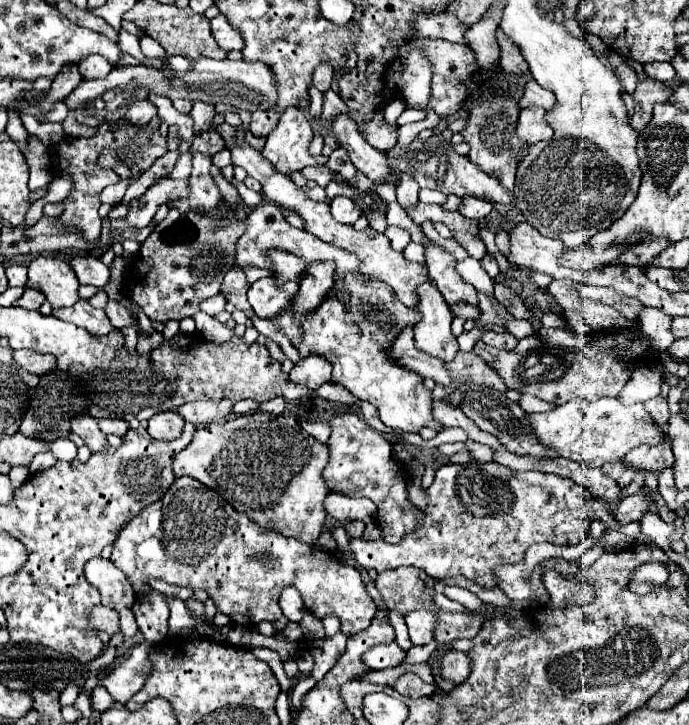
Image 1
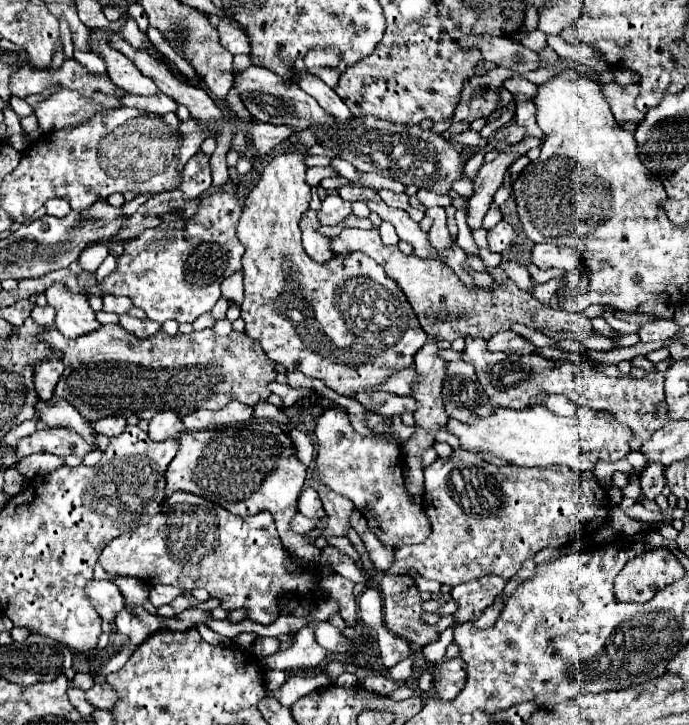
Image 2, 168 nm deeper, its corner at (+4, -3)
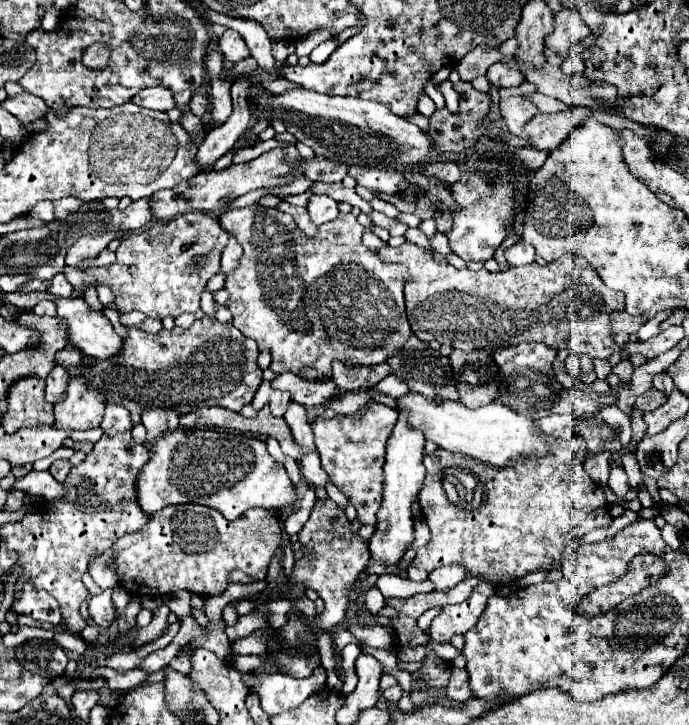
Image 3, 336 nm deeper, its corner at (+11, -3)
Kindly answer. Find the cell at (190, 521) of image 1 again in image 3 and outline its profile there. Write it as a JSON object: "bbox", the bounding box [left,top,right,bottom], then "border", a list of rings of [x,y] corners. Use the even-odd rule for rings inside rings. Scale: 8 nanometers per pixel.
{"bbox":[114,503,282,597],"border":[[[188,503],[188,505],[172,505],[164,507],[162,511],[154,513],[146,527],[134,533],[126,533],[120,537],[120,551],[116,551],[114,557],[114,569],[120,577],[120,581],[132,591],[132,595],[144,597],[158,597],[158,595],[168,595],[180,589],[188,589],[190,593],[198,595],[222,595],[228,587],[228,575],[234,569],[242,569],[246,575],[250,575],[256,581],[266,579],[268,563],[282,541],[282,531],[278,517],[268,511],[268,509],[248,509],[242,517],[236,521],[228,521],[220,515],[216,509],[208,509],[204,505]]]}

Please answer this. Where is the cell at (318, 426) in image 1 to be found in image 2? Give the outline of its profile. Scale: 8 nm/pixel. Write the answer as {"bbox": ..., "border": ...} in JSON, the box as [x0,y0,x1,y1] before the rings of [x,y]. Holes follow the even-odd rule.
{"bbox":[287,429,315,469],"border":[[[291,429],[287,435],[289,435],[291,441],[293,441],[295,457],[309,469],[309,465],[311,465],[311,461],[313,461],[313,451],[315,451],[315,445],[313,445],[311,437],[305,435],[305,433],[301,433],[301,431],[297,431],[297,429]]]}

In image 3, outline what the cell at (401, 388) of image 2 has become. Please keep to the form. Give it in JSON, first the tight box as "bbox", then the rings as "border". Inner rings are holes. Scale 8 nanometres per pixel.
{"bbox":[334,363,390,391],"border":[[[334,363],[334,383],[340,387],[340,391],[362,391],[366,387],[374,387],[384,377],[390,375],[390,365],[380,363],[372,367],[346,367],[342,363]]]}

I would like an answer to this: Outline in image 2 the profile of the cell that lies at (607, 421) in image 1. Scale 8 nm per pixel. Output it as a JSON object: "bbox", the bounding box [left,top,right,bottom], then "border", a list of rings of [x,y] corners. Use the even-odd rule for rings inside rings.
{"bbox":[447,405,631,471],"border":[[[529,405],[519,411],[499,407],[489,417],[473,415],[467,423],[449,417],[447,431],[459,439],[463,449],[473,453],[493,453],[517,467],[567,465],[573,471],[591,471],[597,461],[615,463],[631,451],[631,429],[611,417],[611,413],[589,407],[579,407],[575,417],[555,415],[545,405]]]}

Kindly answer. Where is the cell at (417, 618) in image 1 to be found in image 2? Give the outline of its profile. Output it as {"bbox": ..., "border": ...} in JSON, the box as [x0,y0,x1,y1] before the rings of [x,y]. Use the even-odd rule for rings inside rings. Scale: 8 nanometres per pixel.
{"bbox":[377,627,411,669],"border":[[[385,627],[377,633],[377,645],[379,645],[379,655],[381,655],[381,665],[387,669],[395,667],[399,661],[403,661],[411,655],[409,643],[403,641],[401,637],[395,637]]]}

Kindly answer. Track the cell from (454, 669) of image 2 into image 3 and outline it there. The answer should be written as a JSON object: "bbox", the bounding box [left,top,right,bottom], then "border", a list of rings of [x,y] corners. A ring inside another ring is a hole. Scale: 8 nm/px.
{"bbox":[446,667,472,701],"border":[[[452,667],[450,681],[446,685],[446,695],[454,701],[466,701],[472,697],[472,691],[468,687],[468,673],[466,669],[456,669]]]}

